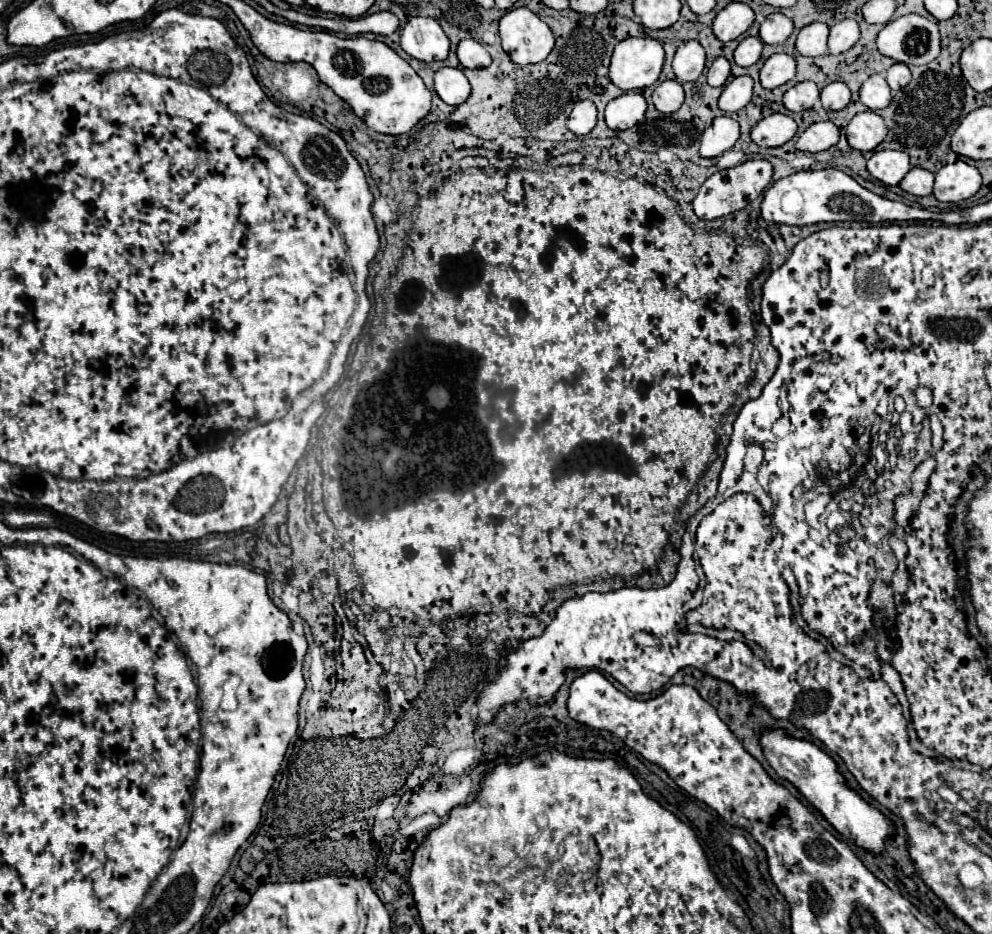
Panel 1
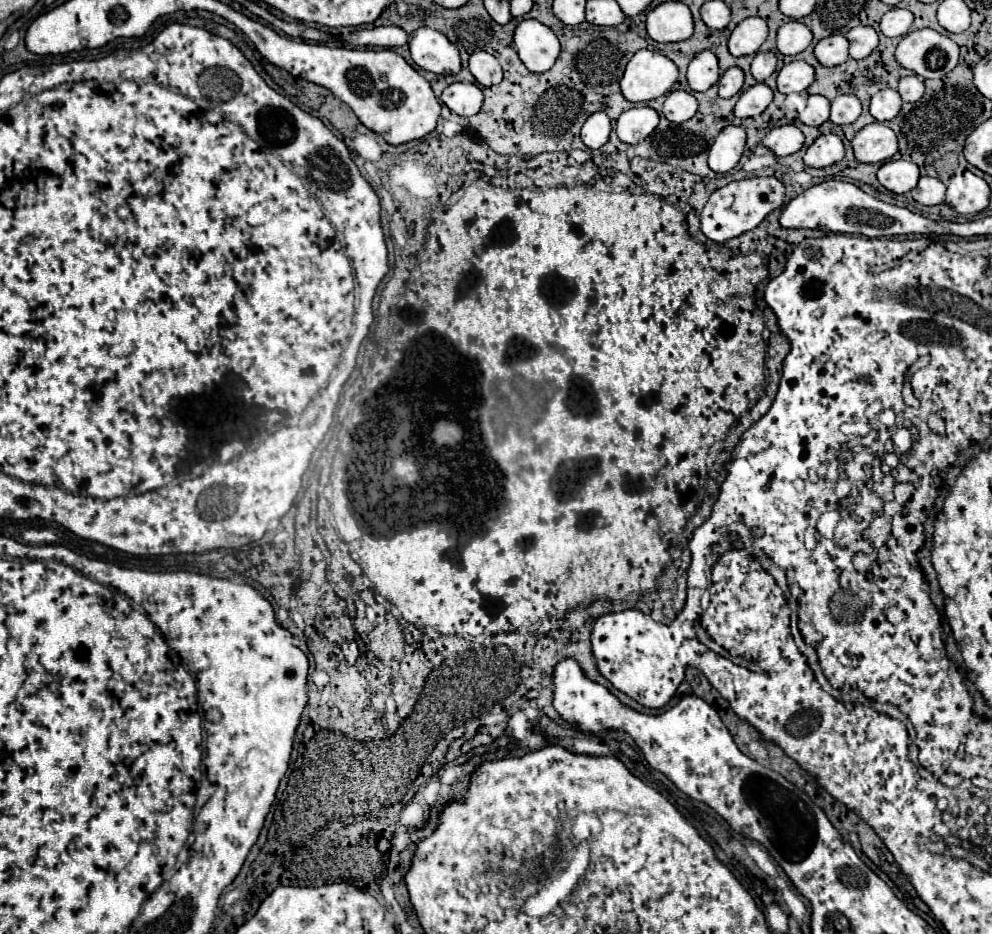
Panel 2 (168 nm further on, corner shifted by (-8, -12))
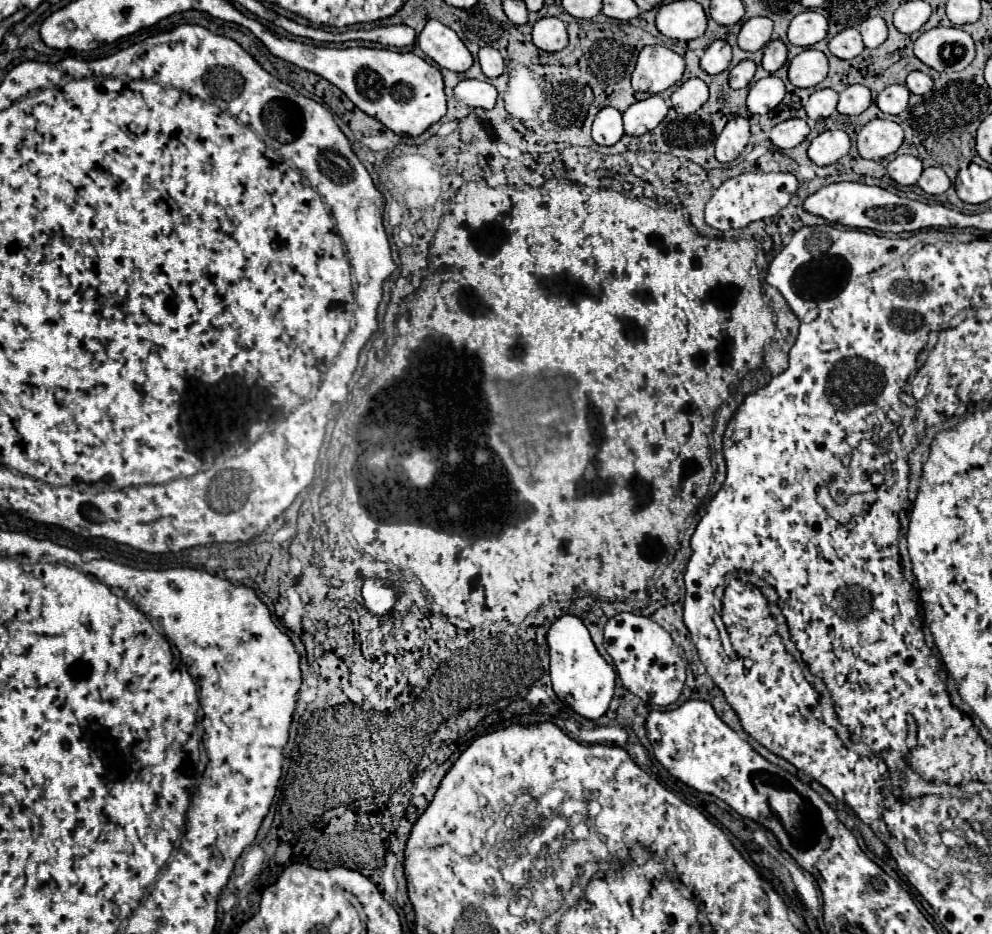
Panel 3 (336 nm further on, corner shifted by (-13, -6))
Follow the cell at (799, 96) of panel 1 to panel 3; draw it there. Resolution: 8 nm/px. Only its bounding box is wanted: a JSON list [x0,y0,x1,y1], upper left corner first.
[806,88,838,120]

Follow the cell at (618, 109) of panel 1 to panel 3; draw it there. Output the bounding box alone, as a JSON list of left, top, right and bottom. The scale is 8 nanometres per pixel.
[622,94,668,136]

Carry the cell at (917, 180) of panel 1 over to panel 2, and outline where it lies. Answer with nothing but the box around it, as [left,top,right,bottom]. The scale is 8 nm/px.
[911,176,945,206]

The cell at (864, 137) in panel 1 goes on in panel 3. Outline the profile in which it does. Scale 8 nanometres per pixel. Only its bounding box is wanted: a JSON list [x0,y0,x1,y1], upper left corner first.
[858,120,904,160]

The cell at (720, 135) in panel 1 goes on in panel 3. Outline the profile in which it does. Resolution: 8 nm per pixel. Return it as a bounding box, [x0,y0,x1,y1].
[716,118,750,162]

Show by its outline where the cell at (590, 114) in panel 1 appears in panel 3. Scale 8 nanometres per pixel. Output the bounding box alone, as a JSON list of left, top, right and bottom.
[592,108,622,146]

